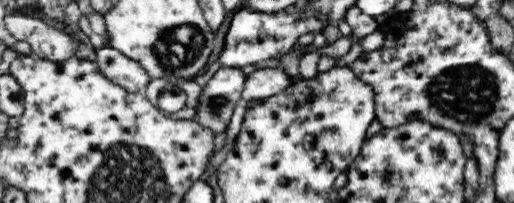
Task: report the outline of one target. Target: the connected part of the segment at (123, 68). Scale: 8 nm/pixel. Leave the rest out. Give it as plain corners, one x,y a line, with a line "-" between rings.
109,45
95,51
95,61
101,72
110,82
125,87
126,91
144,91
150,84
150,78
145,69
133,59
128,59
121,51
112,49

